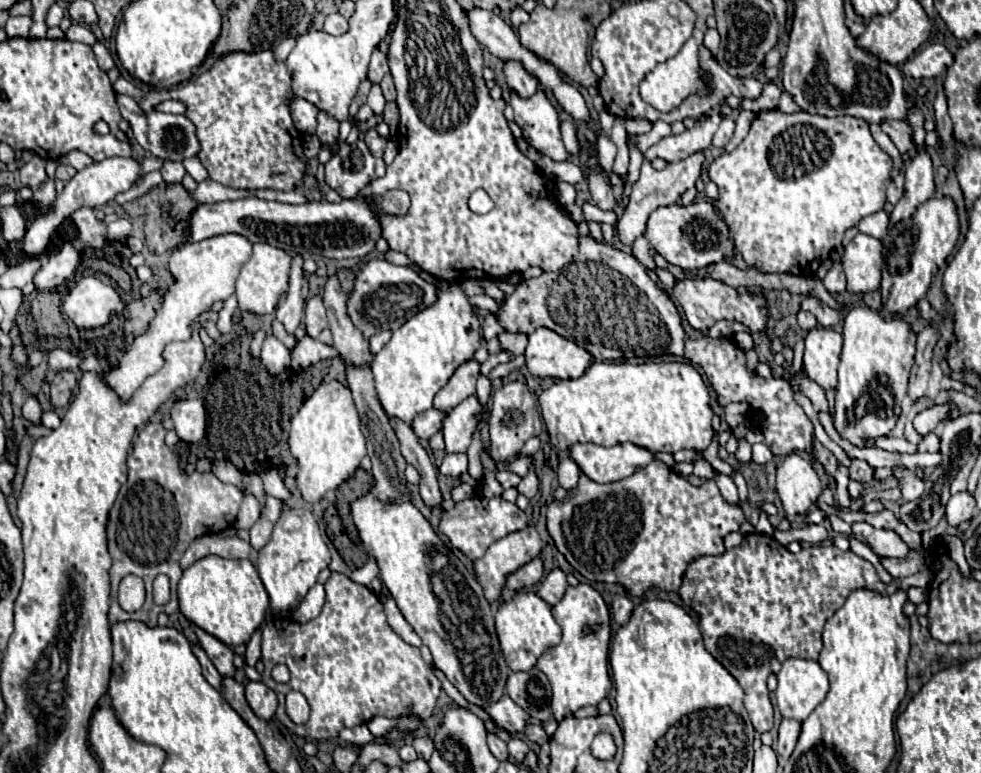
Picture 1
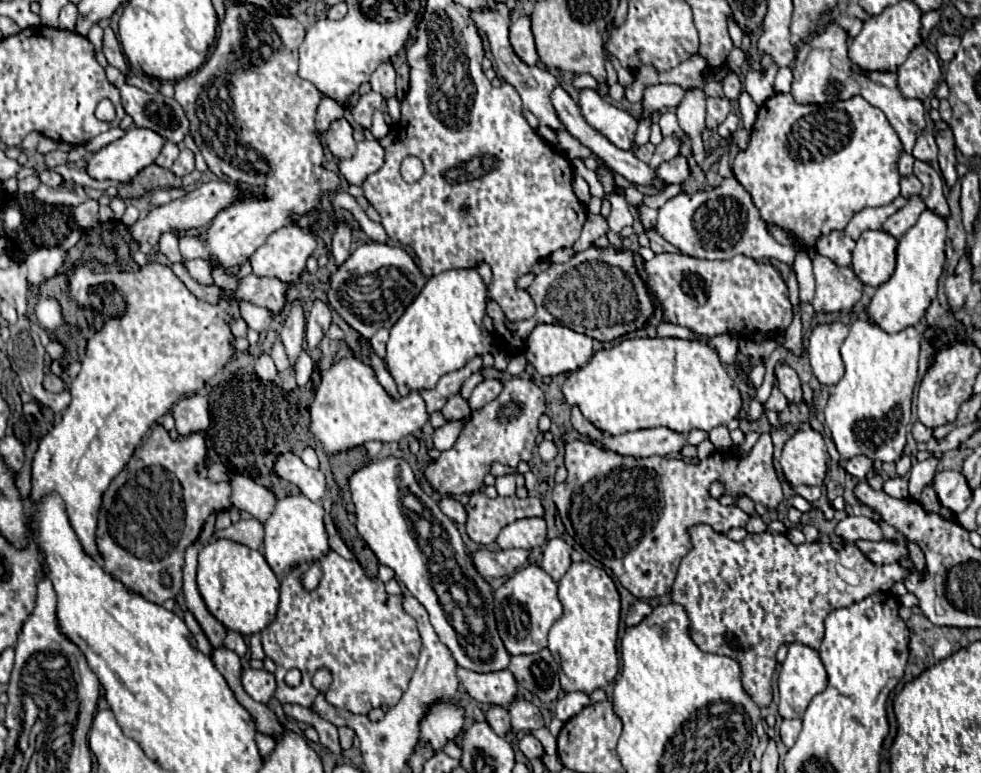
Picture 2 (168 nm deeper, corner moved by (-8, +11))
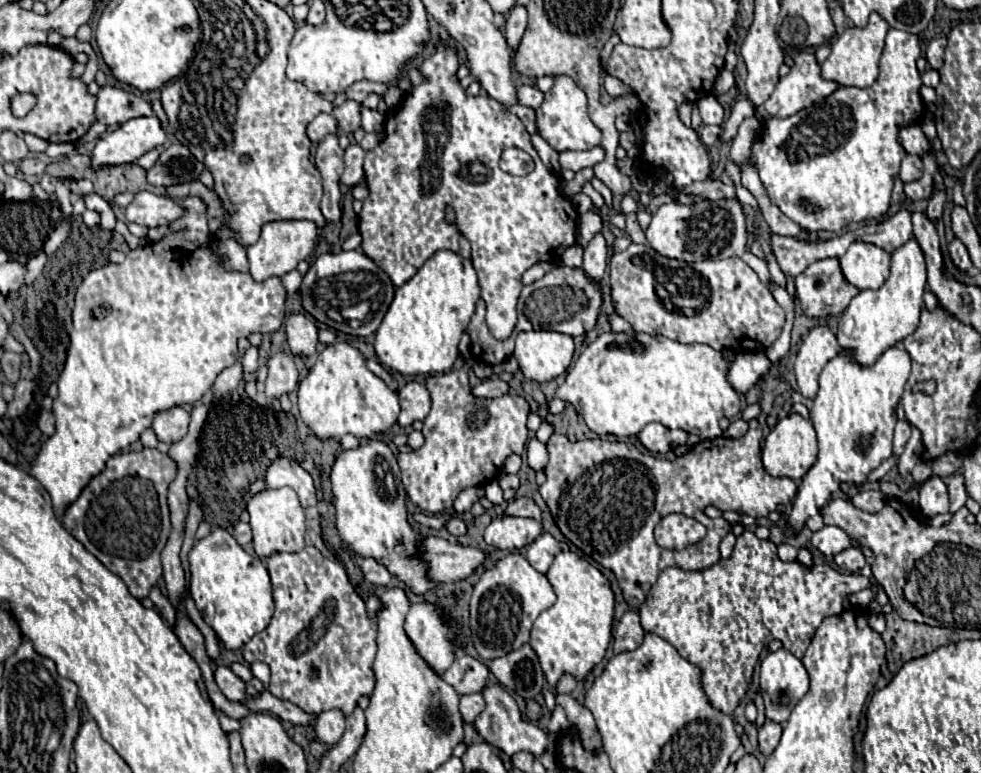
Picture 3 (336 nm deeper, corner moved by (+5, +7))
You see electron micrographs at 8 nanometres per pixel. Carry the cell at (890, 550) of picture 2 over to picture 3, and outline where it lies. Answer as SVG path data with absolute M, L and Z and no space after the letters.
M849 547L841 551L839 555L835 555L835 563L841 569L847 569L849 573L859 573L867 565L867 559L859 547Z

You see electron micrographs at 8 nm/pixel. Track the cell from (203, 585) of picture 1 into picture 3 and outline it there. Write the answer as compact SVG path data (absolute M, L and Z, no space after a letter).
M215 529L199 539L191 553L191 595L205 623L217 633L225 649L243 647L255 633L263 631L273 617L271 581L263 561L243 551L225 529Z

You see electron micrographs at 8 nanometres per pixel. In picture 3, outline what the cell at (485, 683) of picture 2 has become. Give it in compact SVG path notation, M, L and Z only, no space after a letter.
M459 653L453 665L443 673L443 679L455 687L459 695L481 693L489 679L489 669L475 657Z

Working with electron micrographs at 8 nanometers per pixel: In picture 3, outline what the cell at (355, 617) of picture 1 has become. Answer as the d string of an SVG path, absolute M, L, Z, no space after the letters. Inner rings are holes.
M305 547L297 553L273 553L273 557L265 559L265 567L273 585L275 613L271 623L243 647L245 661L267 663L271 669L269 691L279 699L295 703L305 713L319 715L321 711L337 707L349 715L355 709L359 697L371 695L375 687L373 659L377 651L377 619L367 617L365 603L351 587L345 567L339 561L325 559L315 547ZM327 599L331 599L331 625L313 625L313 619Z

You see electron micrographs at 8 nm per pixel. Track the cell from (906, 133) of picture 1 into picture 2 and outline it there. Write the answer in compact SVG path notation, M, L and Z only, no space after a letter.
M922 129L922 133L918 133L916 137L916 143L914 143L914 149L912 149L912 155L920 161L934 161L936 159L936 153L938 153L938 147L936 147L936 141L934 141L934 135L928 133L926 129Z

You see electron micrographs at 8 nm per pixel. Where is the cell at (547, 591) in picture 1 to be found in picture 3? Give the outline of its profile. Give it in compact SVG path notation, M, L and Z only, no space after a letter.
M541 533L525 551L527 561L539 571L539 573L547 573L549 565L553 563L555 555L559 553L559 543L551 533Z

